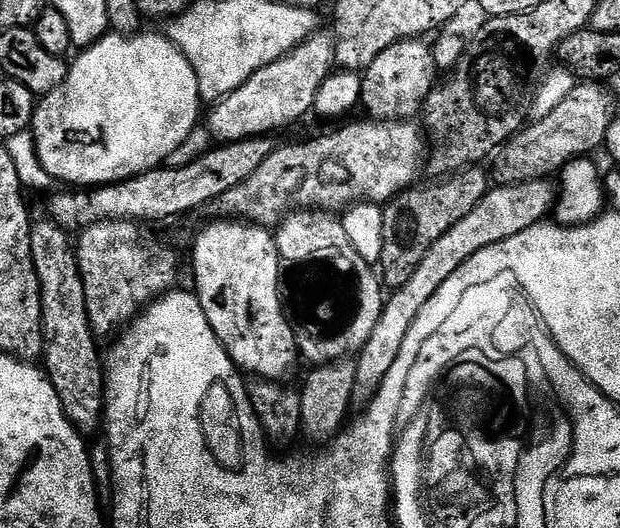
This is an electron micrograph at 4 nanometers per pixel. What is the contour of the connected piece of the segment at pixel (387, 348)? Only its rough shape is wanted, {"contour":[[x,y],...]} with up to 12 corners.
{"contour":[[546,180],[488,188],[384,300],[351,400],[373,400],[421,307],[465,259],[548,216]]}

